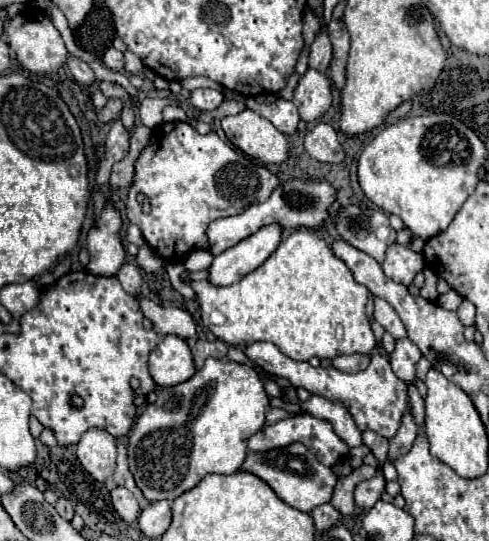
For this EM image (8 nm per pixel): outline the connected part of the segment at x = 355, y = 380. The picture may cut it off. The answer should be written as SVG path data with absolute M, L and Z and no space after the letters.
M253 342L245 346L245 356L265 368L267 372L279 376L279 378L287 378L295 388L305 388L311 394L319 394L327 400L333 402L341 402L349 408L349 412L355 418L357 428L363 430L375 430L377 434L385 436L385 438L393 438L399 424L401 424L401 416L405 410L409 410L409 398L407 398L407 384L395 376L395 372L391 370L389 358L381 352L371 356L371 362L365 370L355 372L355 374L345 374L345 372L337 372L337 368L333 366L319 366L313 368L309 362L297 362L291 360L289 356L285 356L275 344L271 342Z

